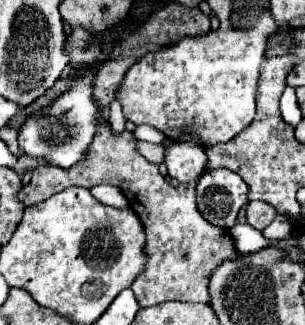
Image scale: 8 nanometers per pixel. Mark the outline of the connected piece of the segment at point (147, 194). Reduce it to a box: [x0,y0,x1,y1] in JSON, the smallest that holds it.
[18,123,238,307]

